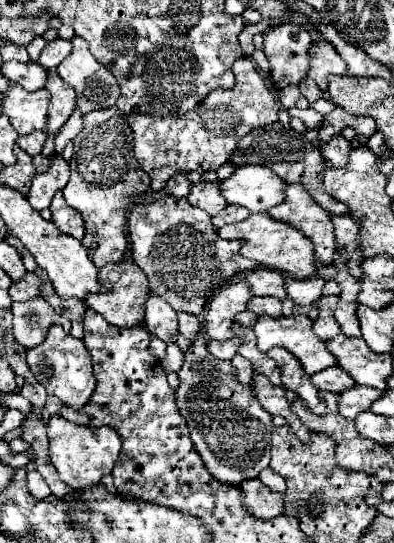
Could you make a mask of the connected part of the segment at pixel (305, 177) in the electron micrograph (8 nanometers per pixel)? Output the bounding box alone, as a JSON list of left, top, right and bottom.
[230,122,348,214]

